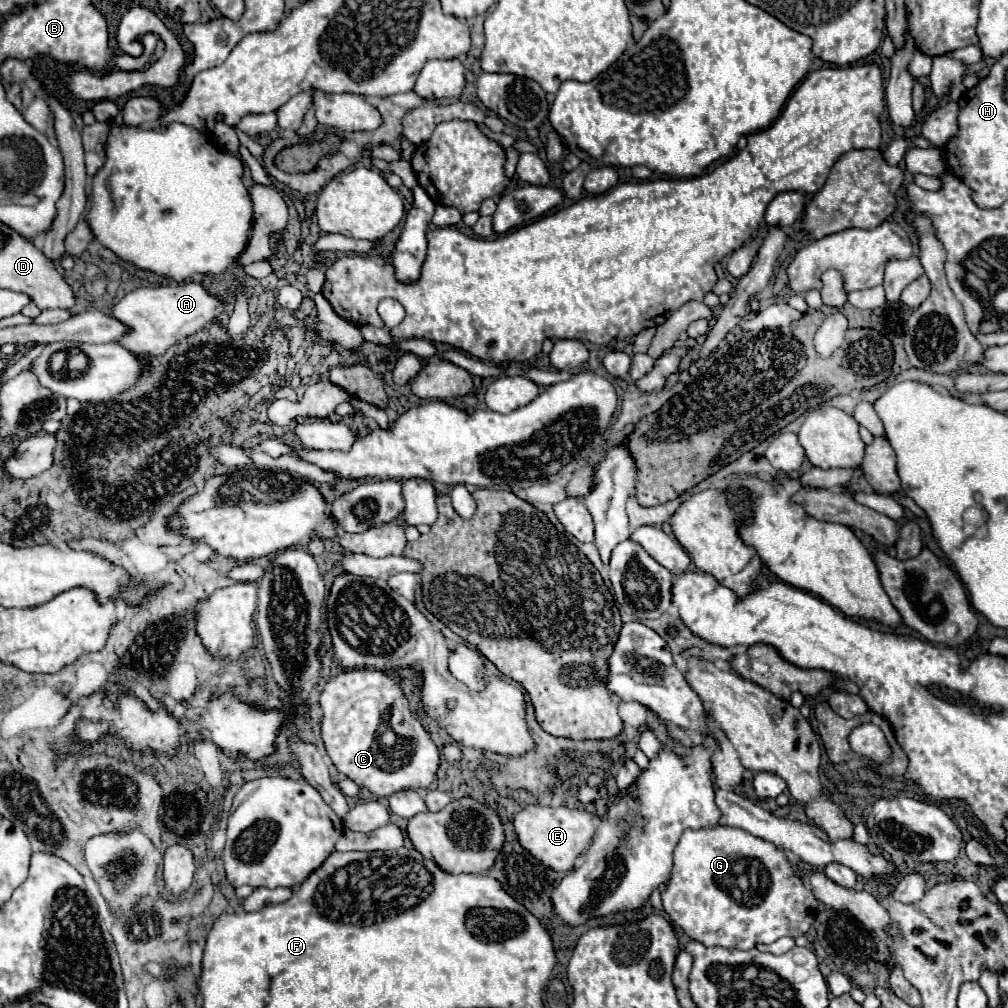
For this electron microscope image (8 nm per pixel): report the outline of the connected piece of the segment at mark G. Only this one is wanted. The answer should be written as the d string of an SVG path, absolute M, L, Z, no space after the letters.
M714 826L700 830L686 830L674 850L674 870L662 892L664 912L674 926L682 928L692 940L706 946L750 950L756 944L770 944L782 936L798 938L814 924L820 902L814 898L810 886L794 876L794 864L788 862L786 852L772 842L760 840L744 830Z

